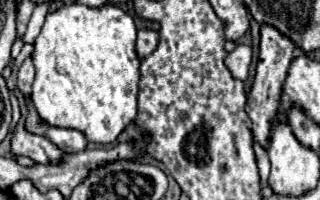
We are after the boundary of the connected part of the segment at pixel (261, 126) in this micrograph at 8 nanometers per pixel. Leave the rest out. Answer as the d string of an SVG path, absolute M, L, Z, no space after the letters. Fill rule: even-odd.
M266 23L260 27L260 55L258 55L256 77L254 77L254 83L252 83L252 91L248 95L246 109L248 109L248 115L252 119L254 139L262 147L268 143L272 117L276 115L276 97L280 97L280 85L284 83L284 77L288 73L288 65L294 59L294 51L296 51L296 45L290 41L290 37L280 33L276 27L266 25Z

